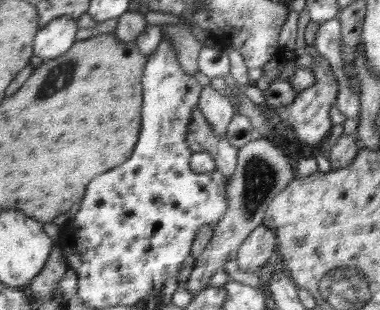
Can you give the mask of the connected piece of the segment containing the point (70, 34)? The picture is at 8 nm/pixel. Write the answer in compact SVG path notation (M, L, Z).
M72 17L54 18L40 27L40 32L33 39L33 56L44 61L62 56L74 44L79 28L77 19Z

